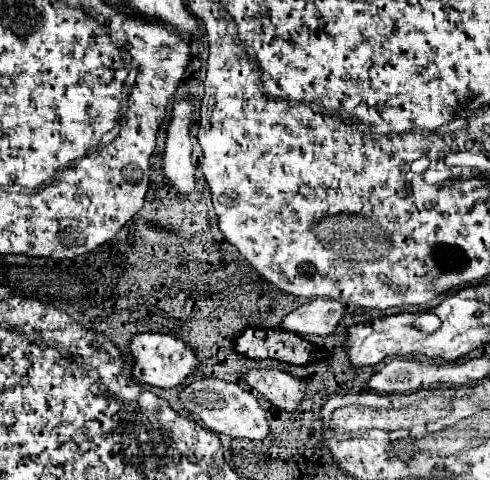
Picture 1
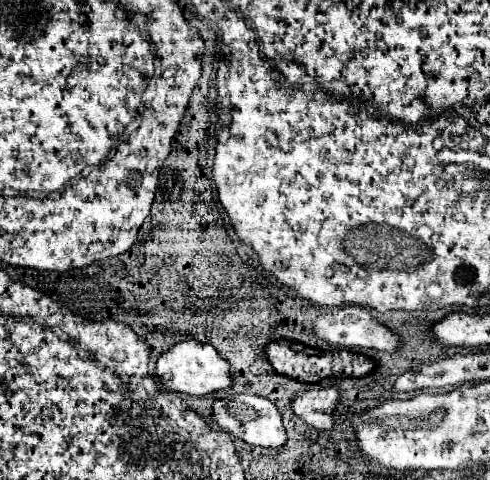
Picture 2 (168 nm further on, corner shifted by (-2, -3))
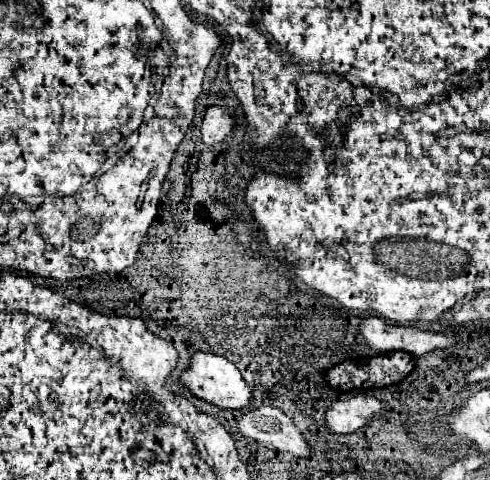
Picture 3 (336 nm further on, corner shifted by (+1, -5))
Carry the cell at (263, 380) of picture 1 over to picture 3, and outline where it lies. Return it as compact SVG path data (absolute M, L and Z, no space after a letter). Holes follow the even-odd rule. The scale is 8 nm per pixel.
M355 395L351 399L337 399L325 411L325 427L329 433L353 433L363 427L373 415L381 415L385 405L369 395Z

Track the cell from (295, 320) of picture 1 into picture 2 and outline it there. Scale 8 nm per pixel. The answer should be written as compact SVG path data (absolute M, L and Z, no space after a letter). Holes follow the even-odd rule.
M344 307L344 309L328 311L328 313L320 315L316 319L314 333L320 339L326 339L328 343L344 345L344 347L350 347L350 349L352 347L362 347L362 349L376 349L376 351L384 351L384 353L396 353L398 347L402 345L402 339L394 331L390 331L384 323L374 319L362 307Z

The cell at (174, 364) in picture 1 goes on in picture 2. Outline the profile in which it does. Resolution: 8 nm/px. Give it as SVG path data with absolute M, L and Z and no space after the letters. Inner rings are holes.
M182 341L174 345L170 351L160 355L156 361L156 375L168 391L188 393L188 395L208 395L214 391L224 391L234 385L232 365L218 355L212 345L200 341Z

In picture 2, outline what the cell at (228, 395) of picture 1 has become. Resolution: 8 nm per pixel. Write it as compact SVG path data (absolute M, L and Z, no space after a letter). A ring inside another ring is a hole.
M228 393L224 399L218 399L212 407L212 419L218 423L220 429L228 431L232 437L248 443L248 445L260 445L260 447L282 447L286 445L286 429L282 425L280 411L274 403L270 403L264 397L258 395L246 395L246 393Z

